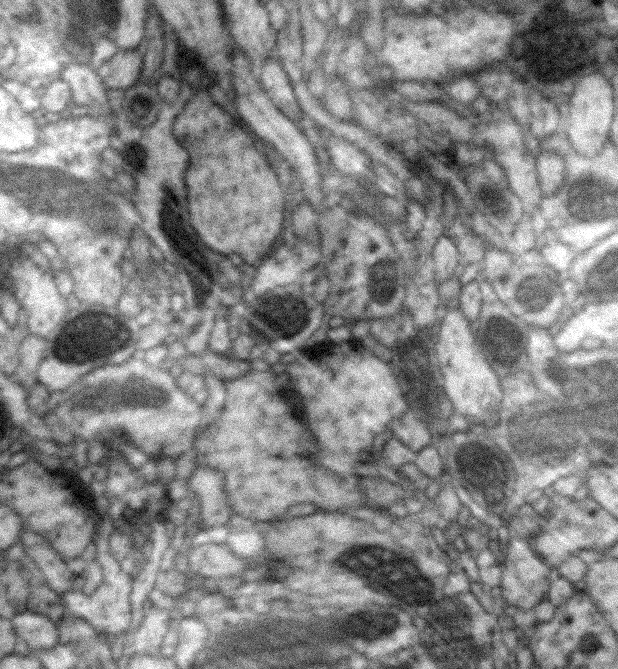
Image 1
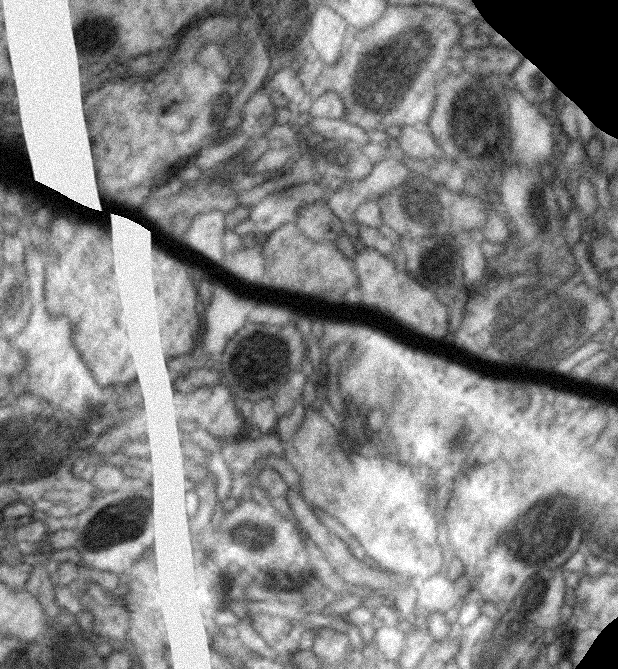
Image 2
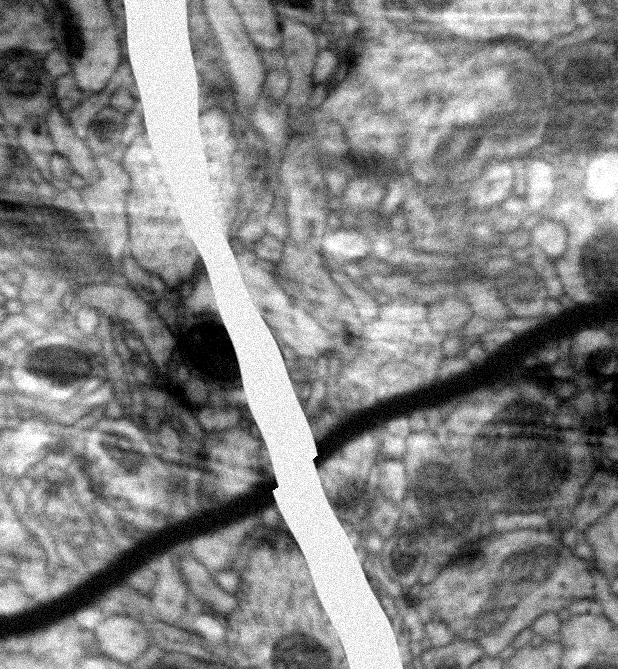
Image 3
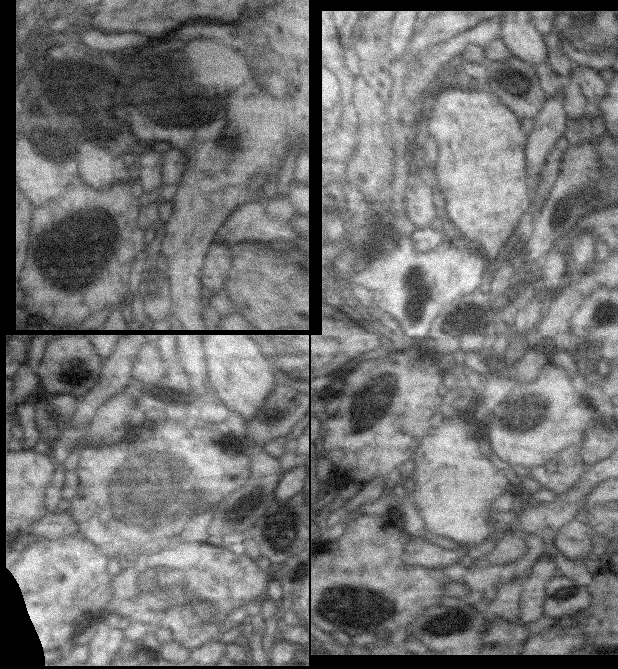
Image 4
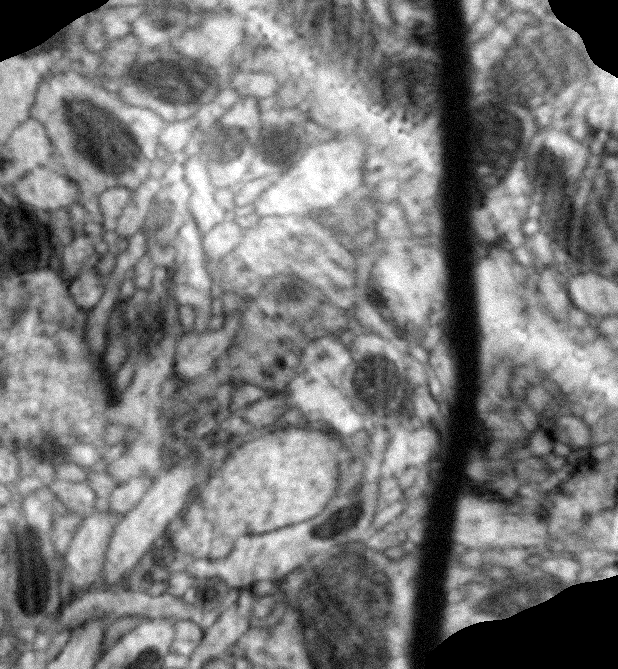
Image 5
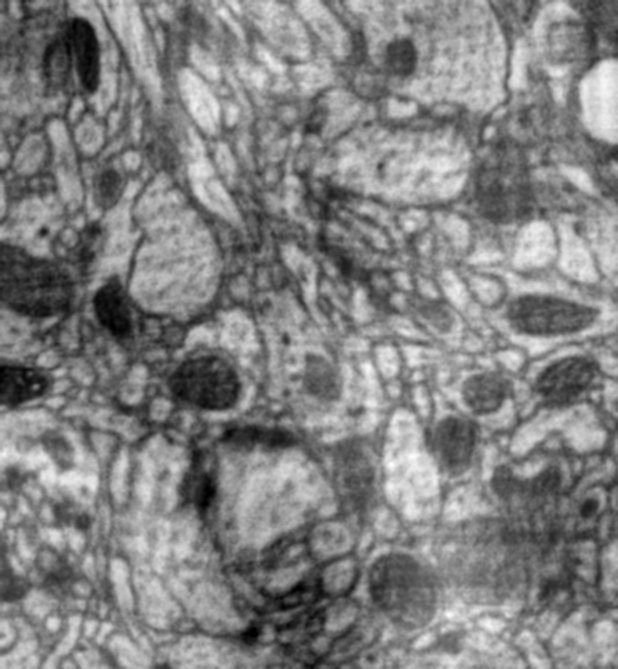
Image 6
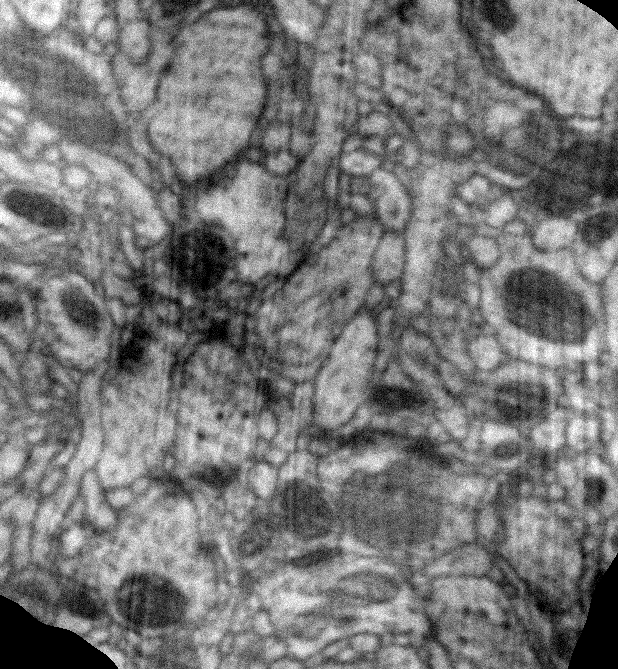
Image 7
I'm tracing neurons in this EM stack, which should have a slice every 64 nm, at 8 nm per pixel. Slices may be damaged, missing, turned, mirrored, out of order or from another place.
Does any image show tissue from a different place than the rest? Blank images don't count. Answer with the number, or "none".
none

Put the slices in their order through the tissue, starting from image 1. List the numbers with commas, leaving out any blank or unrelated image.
1, 6, 5, 2, 3, 7, 4

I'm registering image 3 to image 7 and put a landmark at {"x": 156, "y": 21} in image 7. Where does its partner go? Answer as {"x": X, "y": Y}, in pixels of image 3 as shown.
{"x": 97, "y": 150}

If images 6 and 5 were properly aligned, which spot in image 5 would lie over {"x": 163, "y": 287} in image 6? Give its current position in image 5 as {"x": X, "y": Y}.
{"x": 301, "y": 482}

